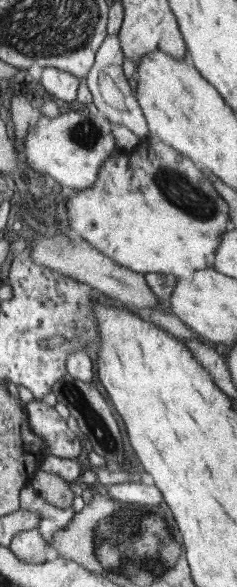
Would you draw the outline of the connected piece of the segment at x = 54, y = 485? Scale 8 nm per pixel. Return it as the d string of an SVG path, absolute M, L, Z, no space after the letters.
M38 470L35 471L30 483L35 491L47 500L47 503L63 509L72 507L75 493L71 490L71 482L67 482L53 473Z

